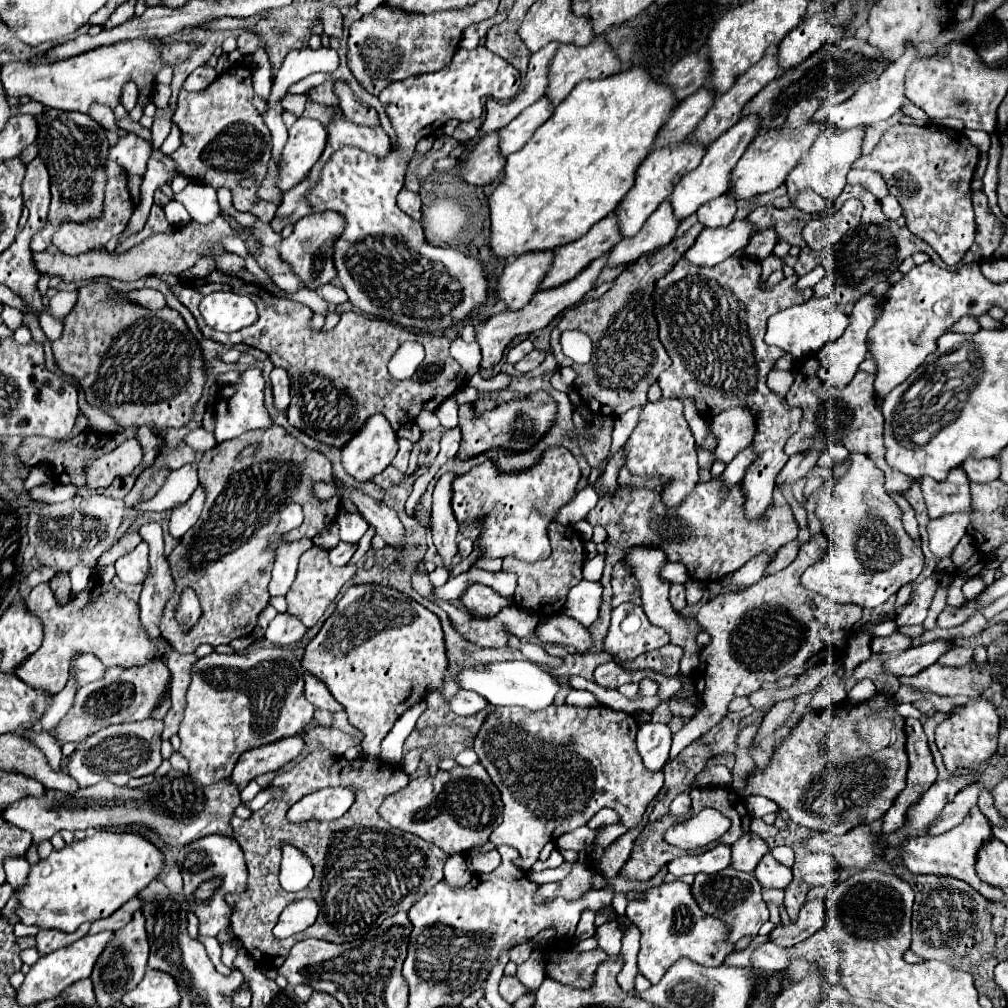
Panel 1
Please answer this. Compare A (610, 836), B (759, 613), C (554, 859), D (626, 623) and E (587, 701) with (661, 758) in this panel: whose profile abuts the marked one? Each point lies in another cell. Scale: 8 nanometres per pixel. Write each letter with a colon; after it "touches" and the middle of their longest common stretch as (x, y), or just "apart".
A: apart
B: touches (670, 746)
C: apart
D: apart
E: apart

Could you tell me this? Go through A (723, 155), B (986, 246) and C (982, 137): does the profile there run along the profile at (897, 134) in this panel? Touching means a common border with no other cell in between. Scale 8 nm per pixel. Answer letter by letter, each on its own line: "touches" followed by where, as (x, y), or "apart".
A: apart
B: touches (972, 203)
C: touches (970, 141)

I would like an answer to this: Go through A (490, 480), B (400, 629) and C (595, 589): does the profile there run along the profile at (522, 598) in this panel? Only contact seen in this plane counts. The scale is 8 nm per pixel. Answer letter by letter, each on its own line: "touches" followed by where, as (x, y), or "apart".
A: touches (538, 560)
B: apart
C: touches (568, 592)

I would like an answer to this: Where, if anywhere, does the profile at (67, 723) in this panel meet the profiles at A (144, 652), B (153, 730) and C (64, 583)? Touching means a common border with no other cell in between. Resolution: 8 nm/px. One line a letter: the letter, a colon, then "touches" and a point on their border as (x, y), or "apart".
A: touches (135, 665)
B: touches (114, 724)
C: apart

